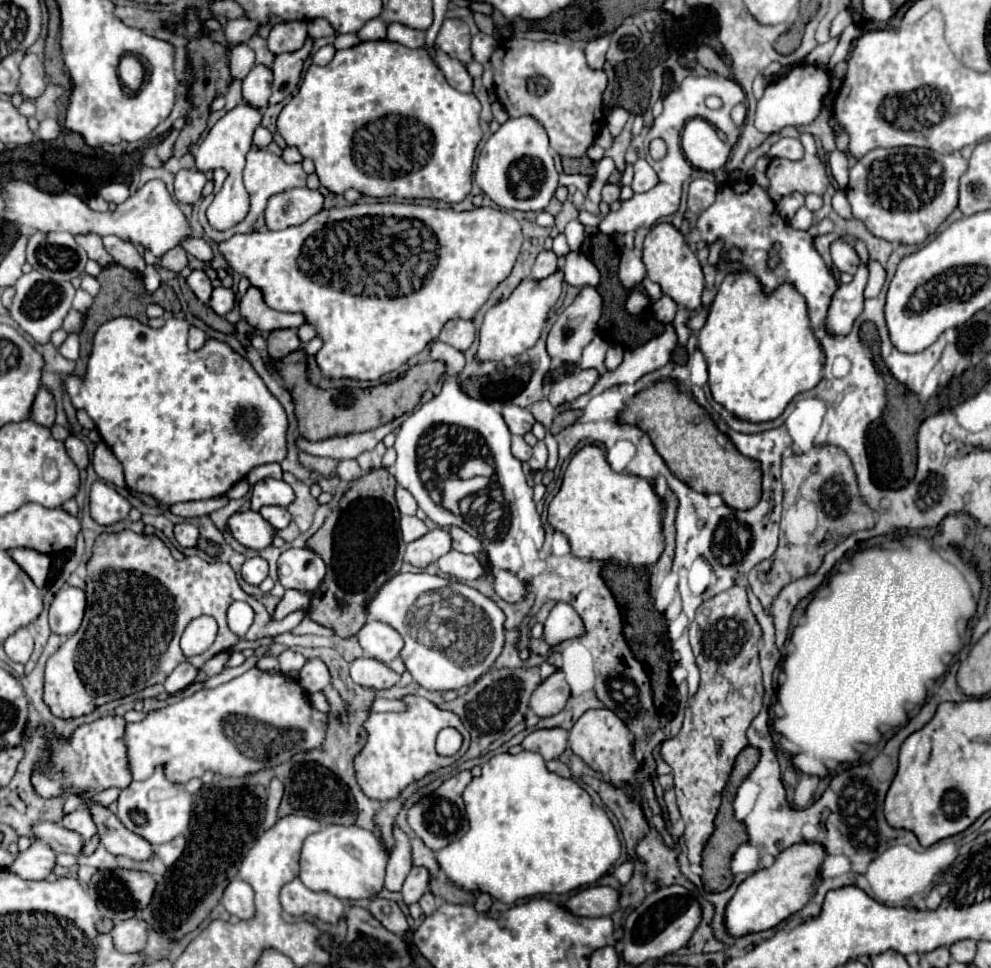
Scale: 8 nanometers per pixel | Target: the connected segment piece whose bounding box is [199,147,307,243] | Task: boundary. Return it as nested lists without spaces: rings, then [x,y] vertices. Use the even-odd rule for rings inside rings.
[[[253,147],[253,149],[247,153],[247,165],[245,165],[245,169],[243,169],[245,189],[247,189],[247,193],[251,195],[251,209],[249,209],[247,217],[245,217],[239,225],[235,225],[235,227],[231,227],[231,229],[227,229],[227,231],[215,231],[215,229],[211,229],[211,225],[209,225],[207,219],[205,219],[205,209],[209,207],[211,199],[213,199],[213,197],[209,195],[209,197],[203,197],[203,201],[201,201],[201,207],[199,207],[199,223],[203,225],[205,235],[207,235],[209,239],[213,239],[215,243],[223,243],[225,239],[233,237],[235,233],[253,233],[253,231],[259,231],[259,229],[265,227],[265,207],[267,207],[269,197],[273,197],[273,195],[277,195],[277,193],[283,193],[283,191],[287,191],[287,189],[293,189],[293,187],[305,187],[305,179],[307,179],[307,173],[301,169],[299,163],[289,165],[289,163],[285,163],[279,155],[275,155],[275,153],[271,153],[271,151],[265,151],[265,149]]]

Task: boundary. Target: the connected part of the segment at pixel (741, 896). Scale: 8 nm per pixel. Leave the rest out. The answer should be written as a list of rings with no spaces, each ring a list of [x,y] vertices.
[[[801,841],[793,847],[779,853],[775,863],[767,869],[759,869],[751,877],[747,877],[733,899],[727,905],[727,927],[733,937],[753,933],[753,931],[765,931],[775,925],[779,925],[789,915],[801,911],[817,889],[817,867],[825,861],[827,851],[825,845],[813,841]]]

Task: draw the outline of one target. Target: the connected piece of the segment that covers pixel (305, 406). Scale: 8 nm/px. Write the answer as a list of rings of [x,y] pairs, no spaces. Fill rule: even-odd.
[[[303,349],[293,351],[291,355],[287,355],[281,361],[269,359],[267,365],[273,367],[273,371],[283,377],[285,389],[293,395],[295,413],[297,413],[297,419],[299,419],[299,433],[309,441],[327,439],[327,437],[333,437],[333,435],[369,431],[373,427],[389,423],[395,417],[413,411],[417,407],[417,403],[421,401],[421,395],[427,391],[427,387],[431,383],[437,383],[439,377],[443,375],[443,369],[441,369],[439,363],[433,363],[433,361],[431,363],[419,363],[391,383],[381,383],[377,387],[361,389],[361,393],[353,393],[353,407],[351,405],[347,407],[347,403],[343,403],[343,405],[335,403],[335,389],[319,389],[309,381],[307,355],[305,355]]]

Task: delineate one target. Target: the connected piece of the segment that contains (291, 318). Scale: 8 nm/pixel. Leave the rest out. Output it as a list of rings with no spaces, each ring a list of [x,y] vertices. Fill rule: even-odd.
[[[249,287],[243,299],[239,301],[239,311],[247,319],[249,325],[253,325],[259,331],[275,331],[275,329],[297,329],[305,315],[301,313],[281,313],[271,309],[259,287]]]

